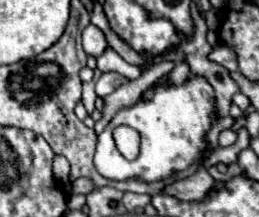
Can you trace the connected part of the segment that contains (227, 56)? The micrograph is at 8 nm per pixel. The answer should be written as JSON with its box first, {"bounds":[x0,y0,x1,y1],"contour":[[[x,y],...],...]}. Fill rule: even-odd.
{"bounds":[210,44,238,72],"contour":[[[226,44],[222,48],[214,48],[210,54],[210,60],[226,66],[230,72],[238,70],[238,60],[236,60],[236,52],[232,52],[232,48],[228,48]]]}

